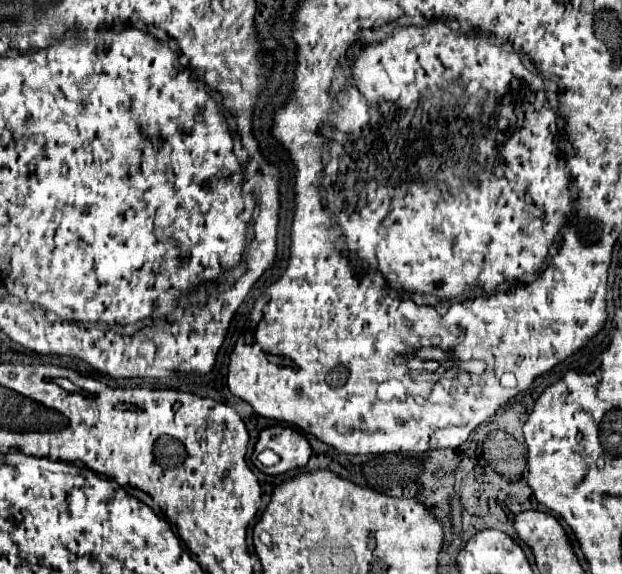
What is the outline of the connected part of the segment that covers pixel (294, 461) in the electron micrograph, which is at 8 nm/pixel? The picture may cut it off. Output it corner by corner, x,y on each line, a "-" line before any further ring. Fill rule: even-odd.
270,426
260,432
254,454
252,454
252,462
260,472
278,476
278,474
286,474
296,468
304,468
310,460
310,454
312,454
312,448
300,432
296,432
290,426
-
266,448
274,450
282,458
280,464
264,466
258,462
258,454
264,452

